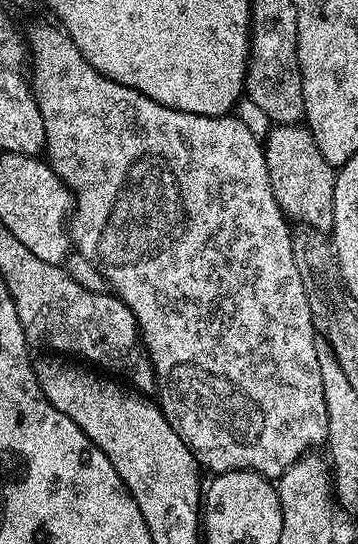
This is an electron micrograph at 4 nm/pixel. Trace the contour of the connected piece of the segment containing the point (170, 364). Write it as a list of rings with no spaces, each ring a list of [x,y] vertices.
[[[36,25],[32,30],[27,30],[26,40],[30,50],[30,84],[32,86],[32,93],[36,96],[38,111],[42,111],[46,160],[55,173],[67,183],[68,190],[71,191],[74,198],[74,208],[70,218],[70,236],[75,252],[86,255],[86,259],[90,259],[90,263],[94,263],[94,267],[98,267],[98,271],[102,271],[102,275],[108,281],[108,289],[115,296],[119,297],[121,303],[134,315],[136,326],[140,328],[140,336],[146,350],[146,356],[152,363],[152,370],[156,372],[155,396],[158,398],[159,407],[166,415],[170,427],[174,427],[176,434],[192,448],[192,454],[194,454],[201,466],[205,470],[212,469],[211,472],[213,474],[234,471],[235,469],[249,469],[255,473],[260,473],[266,478],[279,479],[297,459],[303,457],[305,453],[325,444],[327,439],[327,413],[325,396],[322,391],[322,376],[318,367],[317,352],[315,350],[315,339],[318,334],[316,326],[312,323],[312,312],[310,311],[310,303],[308,302],[308,296],[302,283],[302,275],[298,275],[298,263],[294,263],[294,251],[292,250],[293,230],[291,228],[288,229],[290,221],[284,216],[283,211],[276,202],[274,191],[271,190],[270,173],[267,171],[266,155],[264,154],[264,146],[261,138],[255,137],[250,132],[250,127],[246,127],[246,123],[242,123],[240,118],[235,115],[207,117],[206,115],[194,115],[186,111],[178,111],[177,109],[166,107],[162,103],[158,103],[154,99],[150,99],[146,95],[142,95],[138,91],[126,87],[122,83],[114,83],[108,77],[102,76],[86,60],[82,55],[82,51],[78,51],[78,47],[68,38],[68,34],[64,32],[63,28],[55,28],[51,29],[48,25]]]

